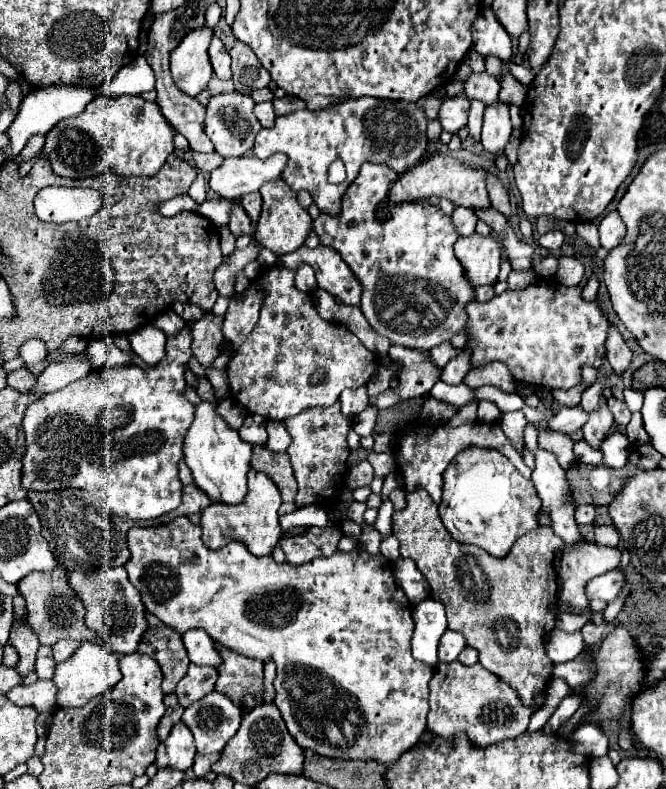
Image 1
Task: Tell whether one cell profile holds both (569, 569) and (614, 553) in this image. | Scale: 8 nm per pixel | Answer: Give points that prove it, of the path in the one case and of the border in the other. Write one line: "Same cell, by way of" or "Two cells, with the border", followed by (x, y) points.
Same cell, by way of (588, 561)

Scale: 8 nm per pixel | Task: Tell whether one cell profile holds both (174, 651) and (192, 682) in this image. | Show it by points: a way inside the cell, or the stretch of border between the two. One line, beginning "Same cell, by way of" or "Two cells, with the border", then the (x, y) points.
Two cells, with the border (175, 693), (178, 682), (187, 674), (188, 666), (191, 663)

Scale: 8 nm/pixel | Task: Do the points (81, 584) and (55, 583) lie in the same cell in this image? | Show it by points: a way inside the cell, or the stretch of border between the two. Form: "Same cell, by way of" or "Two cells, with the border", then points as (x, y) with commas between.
Two cells, with the border (67, 571), (66, 577), (69, 589), (73, 590), (73, 593), (80, 599), (81, 605), (85, 608), (86, 626), (96, 632)

